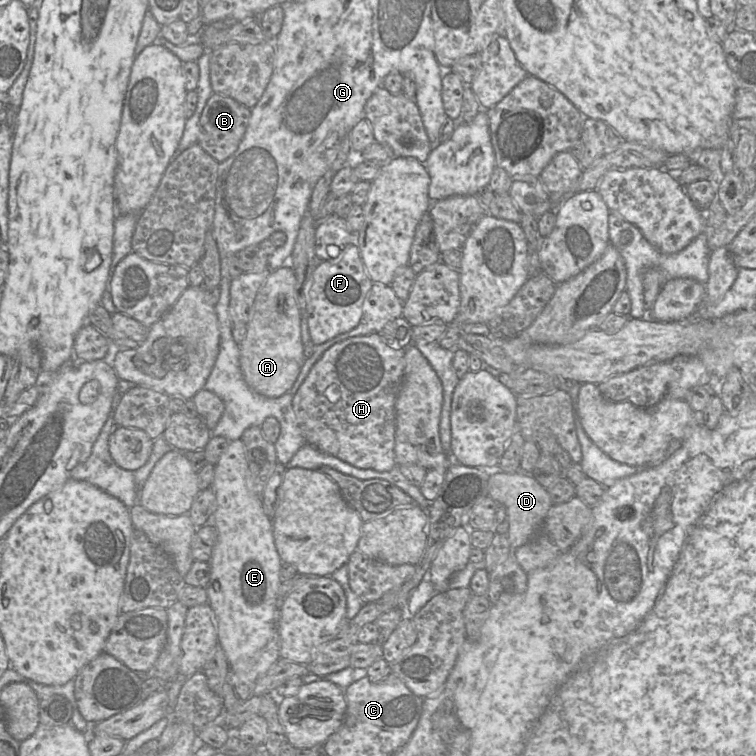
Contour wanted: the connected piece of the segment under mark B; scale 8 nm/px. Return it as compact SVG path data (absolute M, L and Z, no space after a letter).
M213 92L200 116L197 144L218 163L226 160L237 150L250 116L251 109Z

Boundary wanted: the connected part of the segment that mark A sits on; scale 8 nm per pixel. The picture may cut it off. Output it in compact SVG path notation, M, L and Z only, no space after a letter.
M282 266L269 273L256 295L246 337L239 345L239 362L245 382L254 392L267 398L289 392L304 363L295 284L291 267Z

